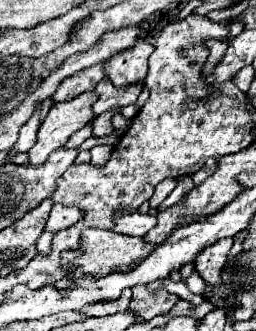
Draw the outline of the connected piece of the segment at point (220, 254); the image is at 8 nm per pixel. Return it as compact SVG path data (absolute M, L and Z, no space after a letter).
M227 237L227 239L219 239L217 243L209 245L207 249L203 249L197 259L195 259L195 271L209 283L209 285L219 285L223 283L221 279L221 273L223 273L223 267L227 263L227 253L233 245L233 239Z

